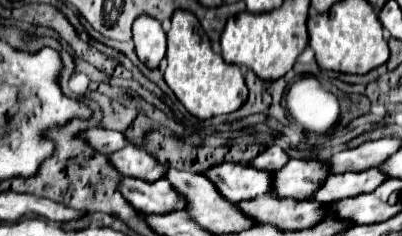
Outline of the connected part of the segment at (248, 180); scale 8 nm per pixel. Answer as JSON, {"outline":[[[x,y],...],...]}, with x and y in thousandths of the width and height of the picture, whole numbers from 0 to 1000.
{"outline":[[[552,691],[507,733],[547,784],[547,818],[577,860],[617,852],[647,826],[672,826],[682,792],[682,733],[632,716],[607,691]]]}

